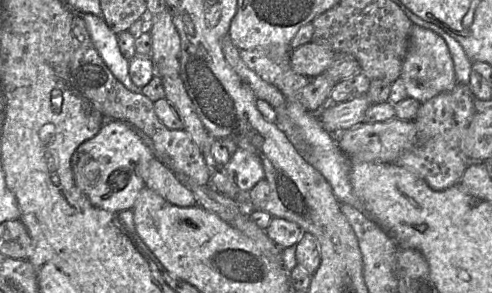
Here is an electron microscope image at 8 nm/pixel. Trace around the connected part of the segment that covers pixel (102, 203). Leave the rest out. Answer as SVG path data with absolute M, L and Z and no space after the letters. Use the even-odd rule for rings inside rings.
M108 119L93 138L76 148L71 168L76 186L93 206L119 213L133 208L145 187L144 167L152 158L155 157L149 147L129 124Z

